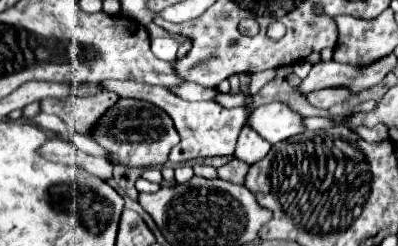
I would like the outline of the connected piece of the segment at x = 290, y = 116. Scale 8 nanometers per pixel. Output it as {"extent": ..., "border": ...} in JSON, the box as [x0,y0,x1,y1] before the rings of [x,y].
{"extent":[248,103,304,145],"border":[[[268,103],[254,109],[248,117],[248,125],[272,145],[304,131],[302,117],[282,103]]]}

